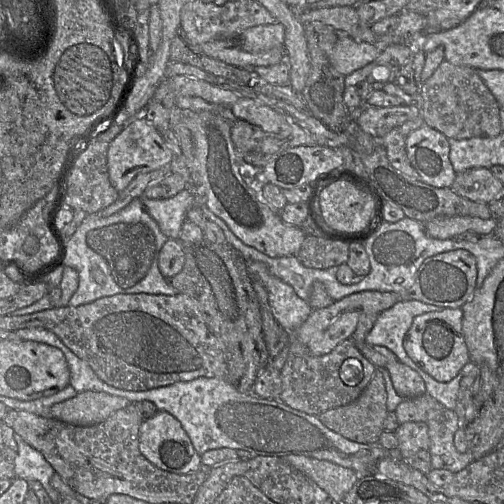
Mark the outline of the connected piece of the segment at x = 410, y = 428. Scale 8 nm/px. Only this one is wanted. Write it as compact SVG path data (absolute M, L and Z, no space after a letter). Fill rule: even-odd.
M408 421L399 424L394 433L398 440L397 449L404 460L412 458L420 450L430 448L428 425L425 422Z

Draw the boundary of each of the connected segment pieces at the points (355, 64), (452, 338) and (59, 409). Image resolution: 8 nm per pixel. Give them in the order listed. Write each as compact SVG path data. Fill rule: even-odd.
M338 32L338 40L330 52L330 62L346 76L374 61L380 52L375 44L357 41L345 32Z
M444 308L440 311L427 312L414 318L405 335L403 347L408 356L439 382L452 380L470 361L463 337L462 319L461 308Z
M88 390L53 405L51 417L72 425L95 425L130 403L124 397Z

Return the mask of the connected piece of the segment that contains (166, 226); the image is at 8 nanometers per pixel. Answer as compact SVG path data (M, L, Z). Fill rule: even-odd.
M191 187L167 199L142 198L145 209L157 222L160 230L169 239L177 239L183 222L187 219L188 210L199 204L199 198Z

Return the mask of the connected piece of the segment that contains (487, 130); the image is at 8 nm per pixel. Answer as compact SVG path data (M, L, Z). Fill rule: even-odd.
M444 60L435 72L420 84L419 92L423 100L420 116L424 124L441 132L448 139L462 140L473 137L496 137L502 132L499 104L475 69L454 65Z

